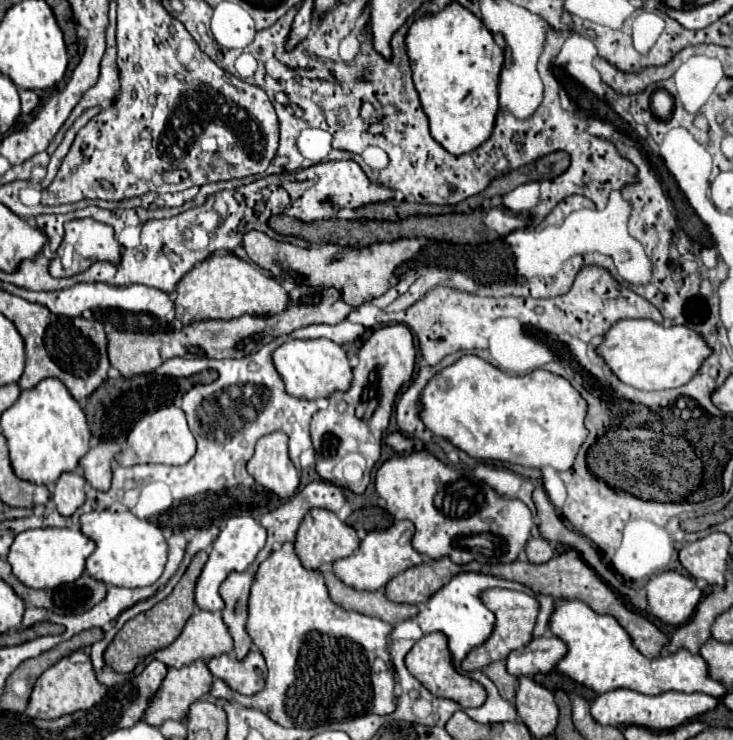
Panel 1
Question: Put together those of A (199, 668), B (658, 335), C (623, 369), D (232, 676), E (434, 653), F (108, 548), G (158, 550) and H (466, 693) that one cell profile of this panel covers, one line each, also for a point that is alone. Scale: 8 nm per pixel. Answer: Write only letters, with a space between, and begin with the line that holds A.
A
B C
D
E H
F G

